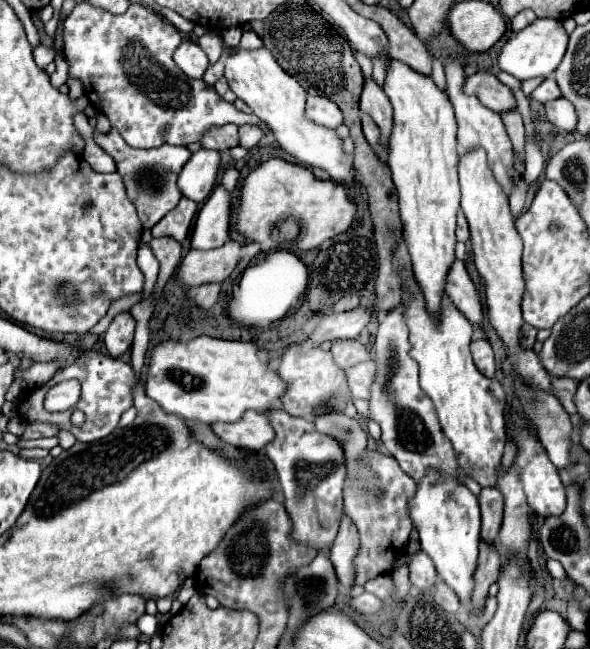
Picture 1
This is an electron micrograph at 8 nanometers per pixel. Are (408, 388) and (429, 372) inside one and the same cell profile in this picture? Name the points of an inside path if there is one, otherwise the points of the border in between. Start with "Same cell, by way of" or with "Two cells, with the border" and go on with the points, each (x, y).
Two cells, with the border (406, 323), (409, 328), (410, 354), (419, 366), (419, 383), (422, 390), (433, 402), (442, 432)

